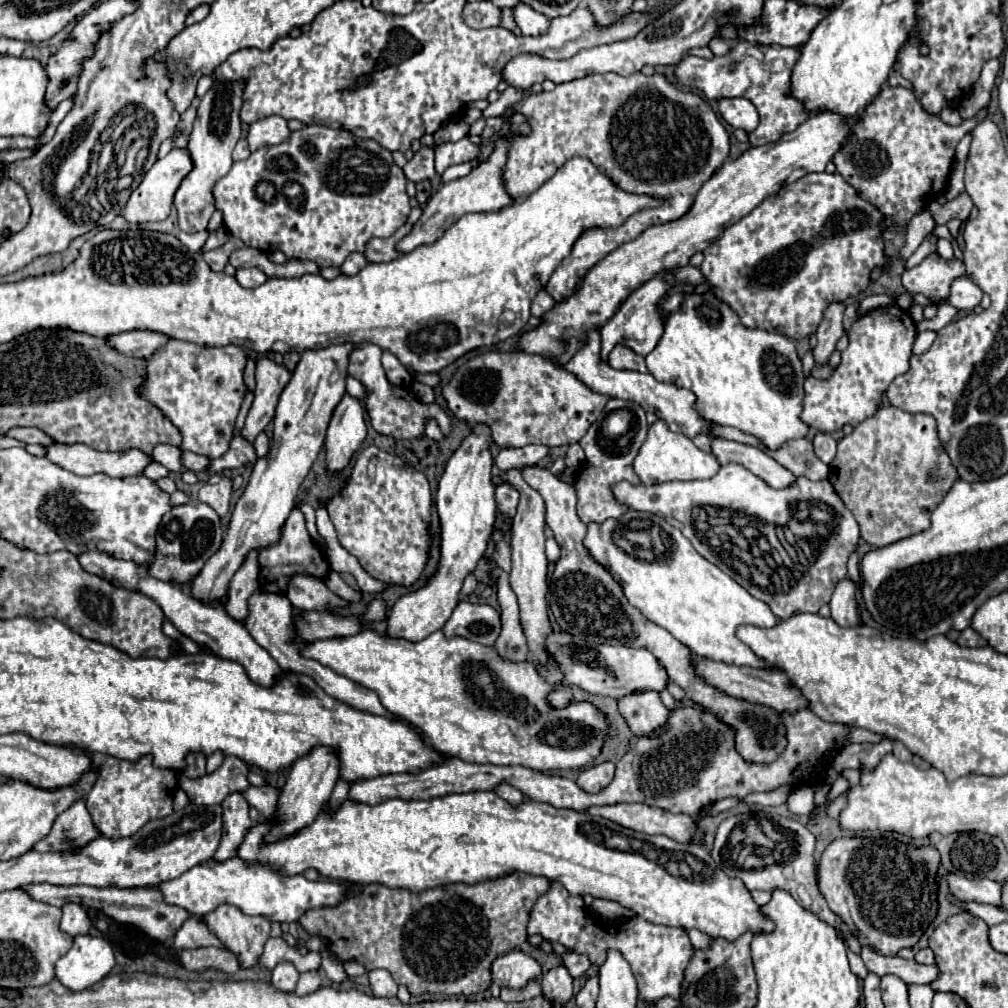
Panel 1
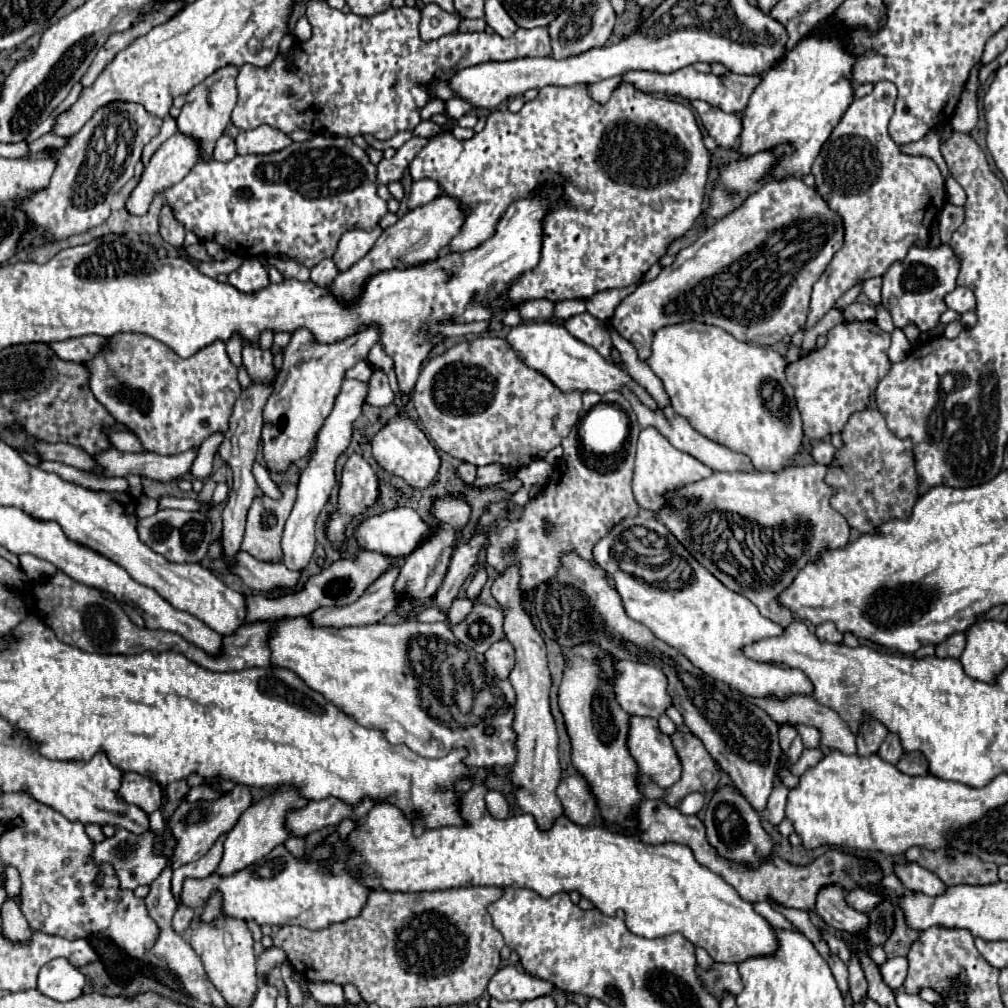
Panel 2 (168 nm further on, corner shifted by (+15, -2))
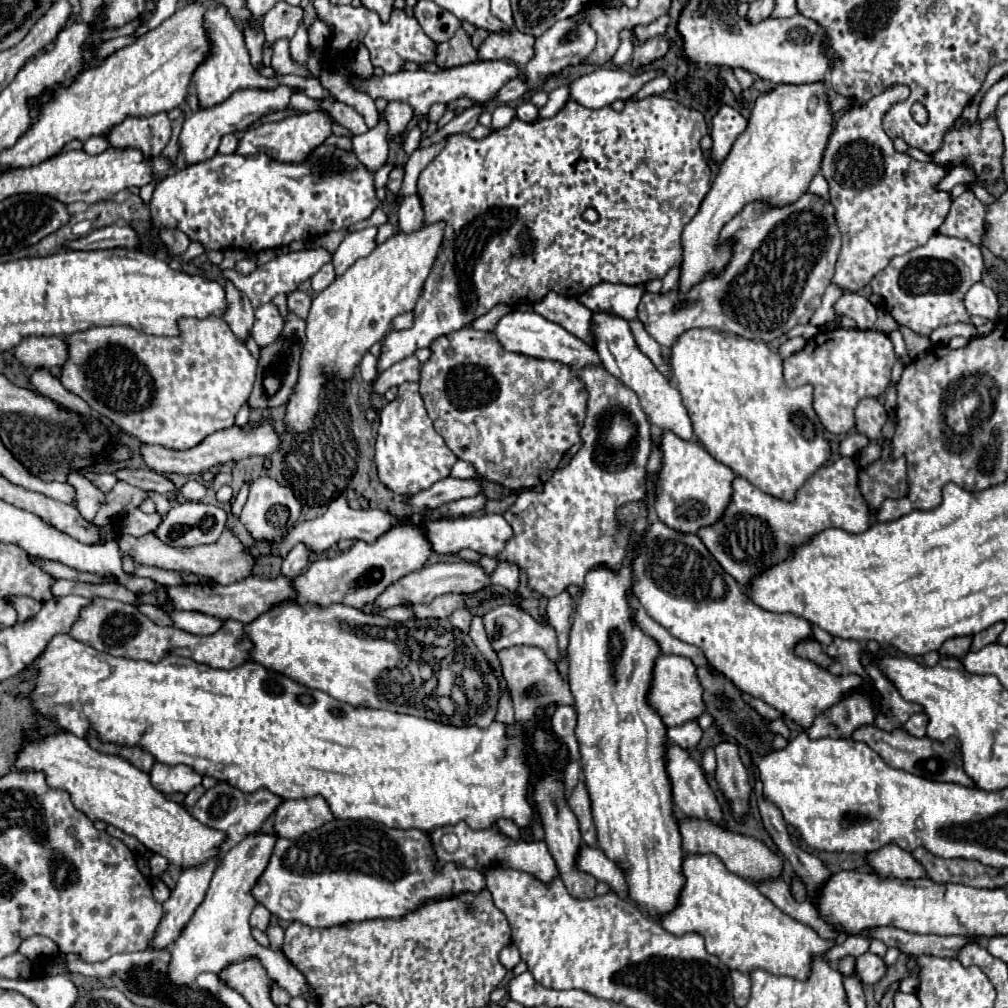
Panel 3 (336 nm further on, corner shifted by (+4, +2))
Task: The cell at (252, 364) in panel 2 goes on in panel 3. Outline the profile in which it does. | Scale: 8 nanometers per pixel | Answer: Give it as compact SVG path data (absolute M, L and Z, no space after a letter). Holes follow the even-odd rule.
M272 302L256 308L256 322L254 322L252 338L260 348L272 346L278 340L282 328L284 328L284 322L280 318L278 308Z

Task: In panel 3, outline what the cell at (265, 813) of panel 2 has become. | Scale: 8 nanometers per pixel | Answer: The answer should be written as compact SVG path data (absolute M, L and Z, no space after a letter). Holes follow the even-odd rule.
M254 832L254 834L248 834L240 844L236 844L228 854L222 856L204 902L198 906L198 910L194 912L190 922L184 926L180 938L172 946L172 962L168 966L168 978L174 984L190 986L190 984L194 984L194 980L200 972L218 974L224 966L228 966L236 960L256 956L264 964L268 976L274 982L278 982L290 996L302 996L308 1002L318 1000L312 984L308 984L306 976L300 970L296 970L282 952L274 952L270 948L260 946L254 940L254 936L250 934L248 920L250 920L252 908L256 906L256 900L250 896L250 888L264 872L276 840L278 840L276 834Z

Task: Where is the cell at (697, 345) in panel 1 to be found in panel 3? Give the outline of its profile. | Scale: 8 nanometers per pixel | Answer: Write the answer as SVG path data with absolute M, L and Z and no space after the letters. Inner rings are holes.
M698 328L680 334L672 346L670 366L674 370L678 390L684 398L700 444L722 464L730 466L738 476L746 478L762 492L794 500L796 490L816 472L828 458L830 446L824 440L824 428L812 408L812 386L790 388L782 374L782 358L764 342L746 340L716 328Z

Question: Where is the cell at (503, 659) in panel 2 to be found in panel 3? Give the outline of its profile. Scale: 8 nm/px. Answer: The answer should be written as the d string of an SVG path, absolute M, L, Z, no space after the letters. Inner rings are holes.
M510 646L498 652L502 676L508 682L510 696L514 702L514 712L518 722L528 722L534 718L534 710L538 706L550 706L550 704L574 704L574 698L570 694L568 682L564 682L556 670L556 664L548 660L544 650L536 646Z

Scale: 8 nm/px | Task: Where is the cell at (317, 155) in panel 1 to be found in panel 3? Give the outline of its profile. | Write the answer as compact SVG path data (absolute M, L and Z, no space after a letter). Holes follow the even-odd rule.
M320 144L316 146L304 162L286 164L274 158L268 160L264 152L242 156L242 154L216 154L206 162L198 162L178 170L172 176L166 176L154 190L150 202L150 218L156 228L170 226L180 228L188 234L190 240L202 242L208 250L226 250L242 248L248 252L274 250L288 246L290 242L310 242L320 234L346 230L356 222L368 220L376 208L382 206L382 200L376 196L374 172L368 170L356 156L354 150L342 150L338 146Z

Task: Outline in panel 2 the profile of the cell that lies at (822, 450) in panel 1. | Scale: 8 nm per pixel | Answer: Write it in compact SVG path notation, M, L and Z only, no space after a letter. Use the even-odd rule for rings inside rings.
M817 442L817 444L813 446L813 450L811 450L811 456L813 456L813 460L815 460L817 464L829 466L831 460L833 460L833 456L835 456L835 452L837 452L837 448L835 448L831 442Z

